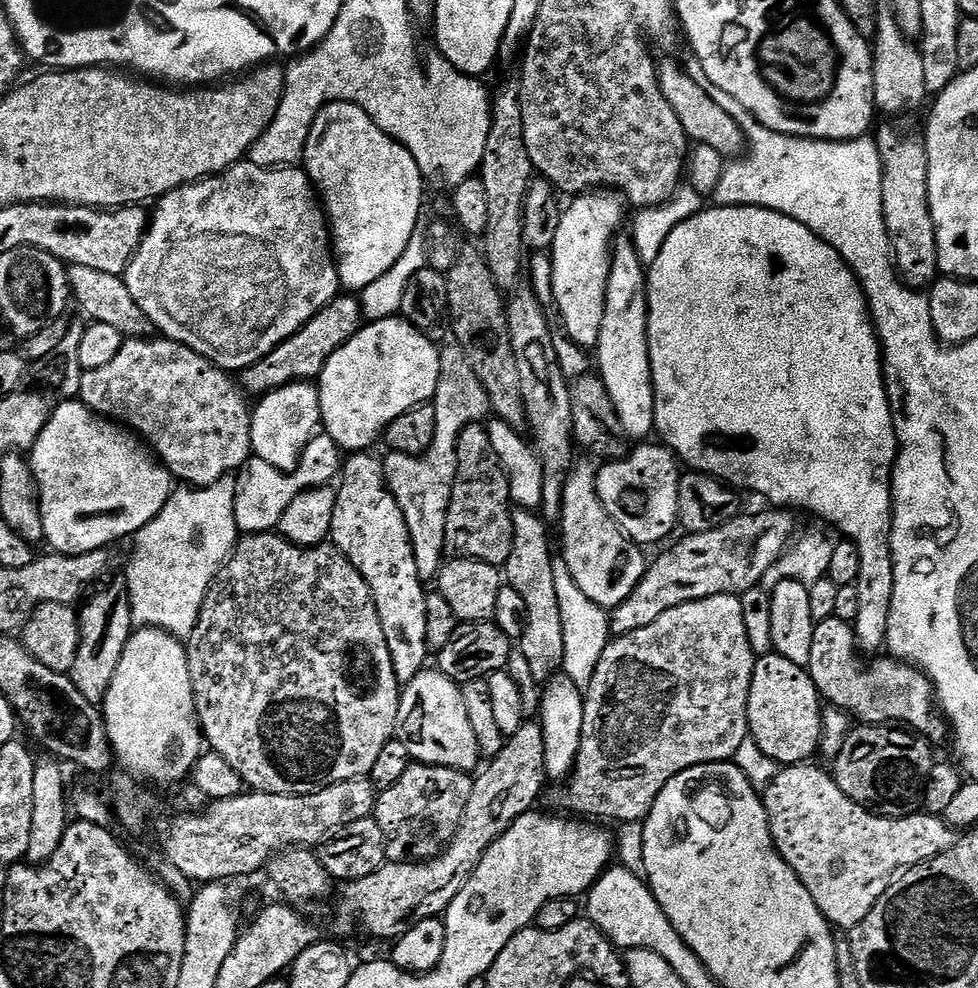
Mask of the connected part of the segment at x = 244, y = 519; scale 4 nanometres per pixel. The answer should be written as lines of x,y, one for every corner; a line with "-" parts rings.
317,434
304,448
304,458
295,472
283,472
270,462
253,455
245,462
235,477
236,497
234,498
234,518
241,533
271,532
286,514
286,506
294,502
299,492
308,488
323,488
331,485
342,471
342,449
336,445
334,438
326,434

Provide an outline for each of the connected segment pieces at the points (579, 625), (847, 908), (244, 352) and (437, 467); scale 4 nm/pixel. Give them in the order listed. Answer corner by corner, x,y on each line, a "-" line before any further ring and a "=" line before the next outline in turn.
562,558
553,559
552,564
554,585
562,614
562,633
565,639
565,660
562,672
563,675
570,677
580,689
587,690
610,639
610,616
605,609
590,602
590,598
586,598
582,590
578,590
578,582
574,582
=
816,762
781,767
774,782
763,789
762,799
777,852
790,866
790,870
798,874
802,886
810,890
818,910
836,930
856,928
858,922
862,922
862,918
870,914
874,902
878,902
878,898
886,894
901,870
925,864
938,854
950,850
950,846
954,846
958,839
957,829
951,828
943,816
881,816
878,812
871,812
858,802
846,798
831,771
824,769
823,772
=
248,158
230,166
224,172
219,172
217,176
208,176
205,180
183,184
181,188
175,188
173,192
168,192
155,201
154,211
148,222
148,231
144,233
144,240
136,251
136,257
128,263
128,269
124,271
123,277
130,294
134,294
134,302
142,306
153,329
161,337
184,344
229,374
239,374
250,365
264,360
266,354
270,354
302,325
310,322
310,318
314,318
314,314
323,310
341,291
328,217
316,189
312,187
308,173
300,166
263,168
253,164
=
445,347
440,354
438,390
434,397
436,406
434,442
420,456
389,451
388,457
383,457
382,460
388,488
402,510
402,518
406,518
418,574
425,582
435,581
440,575
441,564
446,560
444,551
446,514
450,506
450,494
458,466
456,453
458,438
465,426
481,423
490,412
486,386
478,382
478,374
474,374
474,366
470,366
470,358
466,358
463,348
451,347
448,349

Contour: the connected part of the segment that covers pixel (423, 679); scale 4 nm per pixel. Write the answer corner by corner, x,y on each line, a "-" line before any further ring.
439,670
419,672
409,684
403,685
396,726
399,732
398,739
406,742
406,750
410,750
415,763
446,766
469,774
475,773
481,767
482,757
478,750
478,738
474,738
474,730
470,730
470,718
466,718
466,705
462,703
460,690
461,685
446,678

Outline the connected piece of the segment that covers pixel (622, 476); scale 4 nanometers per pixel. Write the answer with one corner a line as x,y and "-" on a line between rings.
641,443
627,456
609,459
596,468
596,493
606,514
610,514
612,521
641,546
662,543
672,531
677,531
680,519
678,486
681,465
663,443
652,443

